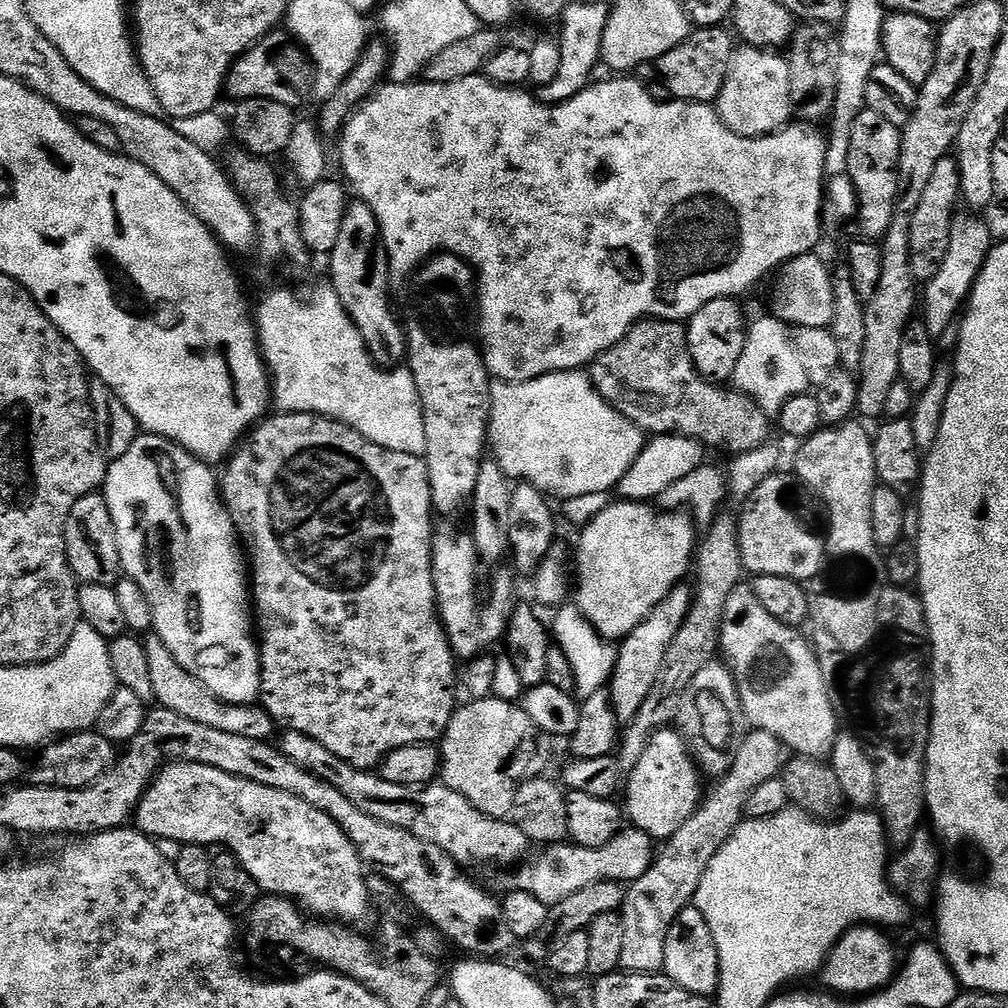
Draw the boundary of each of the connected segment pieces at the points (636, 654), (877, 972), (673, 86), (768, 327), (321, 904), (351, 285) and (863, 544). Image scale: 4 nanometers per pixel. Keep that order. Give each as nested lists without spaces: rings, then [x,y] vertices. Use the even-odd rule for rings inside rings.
[[[687,583],[670,590],[670,594],[666,594],[666,598],[662,598],[662,602],[654,606],[652,613],[619,641],[610,691],[614,714],[619,718],[621,725],[627,726],[636,717],[638,710],[642,710],[642,702],[646,702],[650,686],[654,686],[658,670],[662,670],[662,658],[666,658],[670,642],[674,642],[674,634],[678,634],[682,622],[686,622],[686,614],[692,605],[692,593],[693,589]]]
[[[857,926],[844,935],[824,962],[822,977],[829,993],[844,998],[859,998],[880,991],[898,968],[898,956],[885,933],[876,926]]]
[[[724,26],[696,28],[681,44],[674,46],[670,54],[662,54],[662,58],[655,60],[654,69],[664,79],[667,95],[688,104],[715,102],[728,77],[728,67],[732,65],[732,38],[734,40],[733,33]]]
[[[771,314],[760,316],[748,324],[746,346],[742,350],[742,358],[738,358],[738,366],[734,366],[731,387],[744,392],[769,417],[779,417],[780,411],[795,396],[805,395],[810,385],[806,378],[806,370],[802,370],[798,353],[792,345],[792,334],[788,325],[783,324]]]
[[[169,762],[156,774],[152,785],[144,791],[134,813],[139,831],[156,840],[173,840],[179,844],[223,846],[233,852],[240,865],[254,878],[261,893],[283,896],[296,901],[301,909],[325,922],[357,926],[368,916],[368,881],[366,866],[350,838],[322,810],[314,810],[310,802],[234,774],[226,774],[209,764]]]
[[[362,202],[349,203],[346,218],[342,218],[338,246],[334,246],[330,263],[332,289],[338,294],[346,314],[350,314],[354,326],[358,326],[372,359],[381,368],[391,370],[397,367],[406,356],[406,333],[388,301],[388,255],[380,238],[378,218],[374,218],[374,210],[370,210],[370,206]]]
[[[856,423],[824,426],[808,437],[797,447],[800,449],[796,452],[794,472],[817,497],[824,499],[826,543],[832,552],[854,552],[875,560],[882,550],[874,542],[874,522],[870,522],[870,501],[878,487],[873,437]]]

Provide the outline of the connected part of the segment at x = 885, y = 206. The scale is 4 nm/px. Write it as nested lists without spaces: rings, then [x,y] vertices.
[[[870,107],[858,114],[857,121],[854,122],[846,175],[852,179],[856,196],[860,199],[860,221],[857,222],[856,228],[865,240],[883,241],[896,213],[896,198],[900,195],[901,135],[898,125],[882,118],[882,114]]]

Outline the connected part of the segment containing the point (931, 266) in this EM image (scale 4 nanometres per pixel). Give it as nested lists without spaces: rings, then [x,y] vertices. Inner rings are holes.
[[[951,155],[944,156],[938,166],[934,166],[934,174],[926,185],[922,199],[918,202],[918,210],[910,218],[910,250],[912,251],[912,273],[918,282],[929,282],[942,262],[947,258],[951,244],[952,223],[958,216],[956,203],[962,200],[960,190],[960,170]]]

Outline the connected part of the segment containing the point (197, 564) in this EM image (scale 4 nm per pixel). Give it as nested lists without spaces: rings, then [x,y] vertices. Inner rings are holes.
[[[140,434],[137,435],[134,446],[130,446],[130,450],[122,454],[122,458],[109,463],[102,495],[106,506],[110,506],[110,518],[114,518],[123,575],[138,586],[142,586],[142,594],[146,594],[150,602],[152,628],[155,635],[160,636],[162,642],[166,642],[166,646],[170,646],[170,654],[174,654],[174,658],[182,662],[184,669],[194,674],[194,678],[204,683],[218,699],[230,704],[251,704],[260,694],[260,649],[257,637],[254,635],[254,616],[250,611],[250,568],[246,563],[246,552],[242,547],[242,541],[236,535],[236,527],[220,495],[217,473],[212,472],[215,471],[209,465],[202,463],[198,457],[190,455],[185,448],[181,448],[174,441],[161,436]]]

